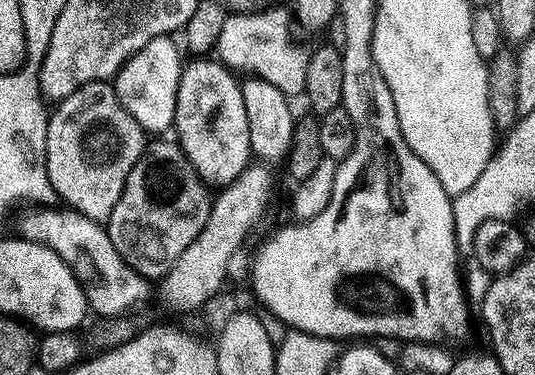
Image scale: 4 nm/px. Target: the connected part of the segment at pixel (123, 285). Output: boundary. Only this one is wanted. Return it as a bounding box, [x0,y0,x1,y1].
[17,207,151,319]

